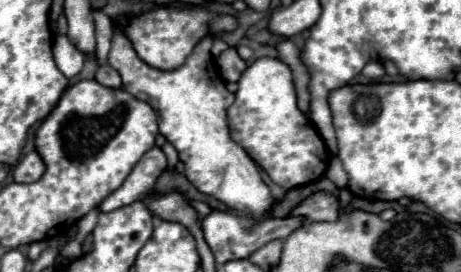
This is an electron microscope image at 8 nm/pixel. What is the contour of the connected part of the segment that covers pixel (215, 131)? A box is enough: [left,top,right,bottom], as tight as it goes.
[108,28,274,216]

